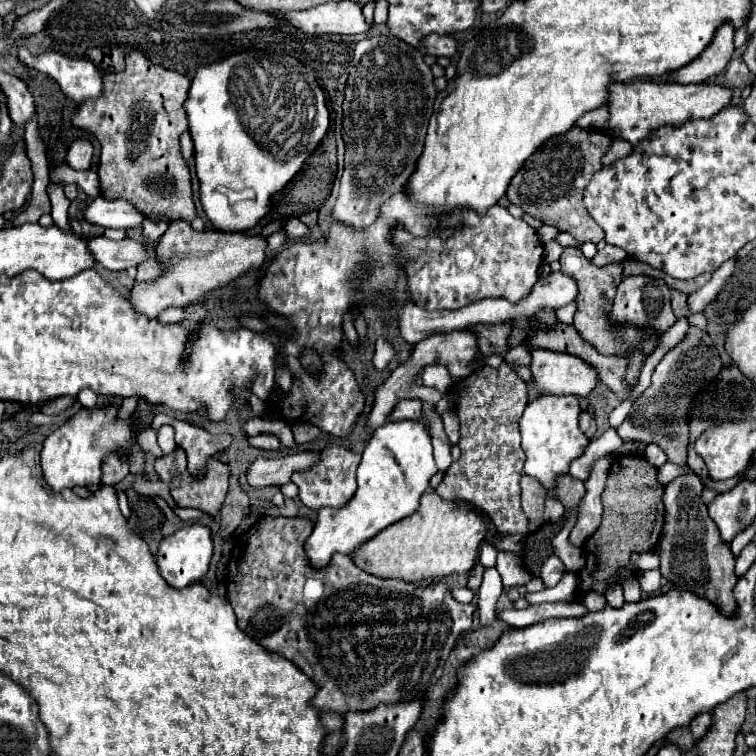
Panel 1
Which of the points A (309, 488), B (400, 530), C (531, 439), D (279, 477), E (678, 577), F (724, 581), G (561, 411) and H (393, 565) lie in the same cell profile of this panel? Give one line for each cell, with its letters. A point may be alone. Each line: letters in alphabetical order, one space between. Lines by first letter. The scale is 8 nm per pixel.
A
B H
C G
D
E F

